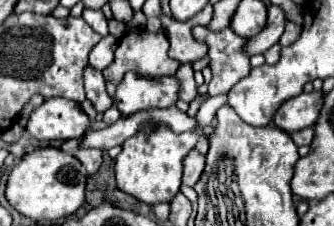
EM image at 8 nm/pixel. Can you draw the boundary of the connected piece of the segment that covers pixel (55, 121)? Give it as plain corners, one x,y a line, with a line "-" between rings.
61,96
47,98
37,110
31,112
25,126
25,130
41,142
79,138
87,128
89,118
81,106

